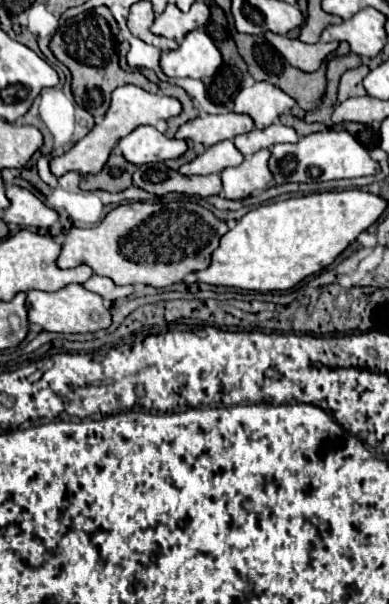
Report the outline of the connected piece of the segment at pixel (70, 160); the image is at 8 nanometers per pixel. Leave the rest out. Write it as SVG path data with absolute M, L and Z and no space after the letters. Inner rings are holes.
M122 85L112 93L112 103L110 103L106 117L102 119L102 123L94 125L94 129L84 139L80 139L68 153L54 157L50 161L50 171L56 177L60 177L68 171L76 171L80 175L98 173L98 171L102 171L102 167L106 165L106 159L110 157L110 153L114 151L114 147L118 145L118 141L122 137L130 135L140 125L158 125L160 121L176 117L180 111L182 111L182 105L174 97L166 97L160 93L148 93L136 85Z

